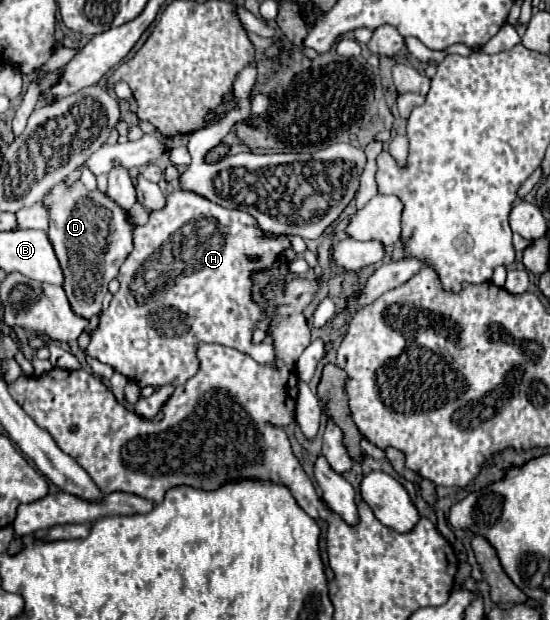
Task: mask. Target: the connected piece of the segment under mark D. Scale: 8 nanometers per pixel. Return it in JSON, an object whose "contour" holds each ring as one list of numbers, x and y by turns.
{"contour":[[65,181,57,183,55,187,49,189,49,193,43,197,43,207,49,213,49,229,47,237,55,249,57,261,63,271,63,289,69,297,69,303,73,305,73,311,81,317,93,317,101,313,101,301,107,293,107,285,111,279,117,277,119,267,123,265,125,257,133,251,133,229,137,225,131,223,131,215,127,209,119,207,111,197,101,193,99,189,93,189,91,193,85,189,81,181,75,181,67,185]]}

